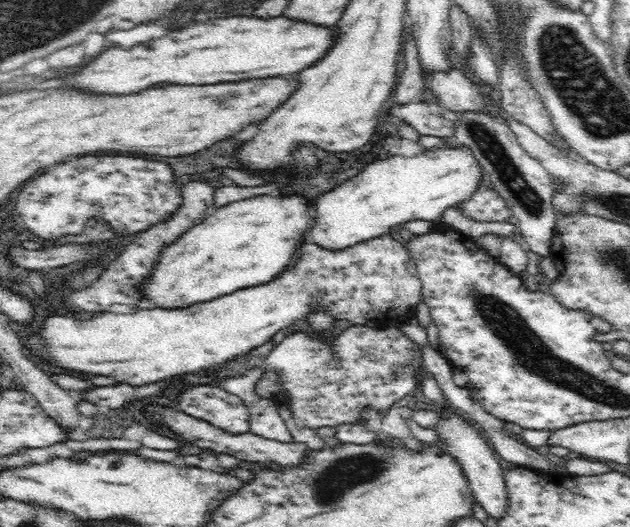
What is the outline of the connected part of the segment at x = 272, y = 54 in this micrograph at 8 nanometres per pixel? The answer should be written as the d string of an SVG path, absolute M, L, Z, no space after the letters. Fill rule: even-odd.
M284 16L270 18L222 18L186 26L170 36L134 46L132 50L110 48L78 74L66 80L94 94L134 94L158 82L170 84L216 84L242 82L252 78L276 78L298 74L304 66L312 66L324 50L332 46L332 29L308 22L293 21Z

